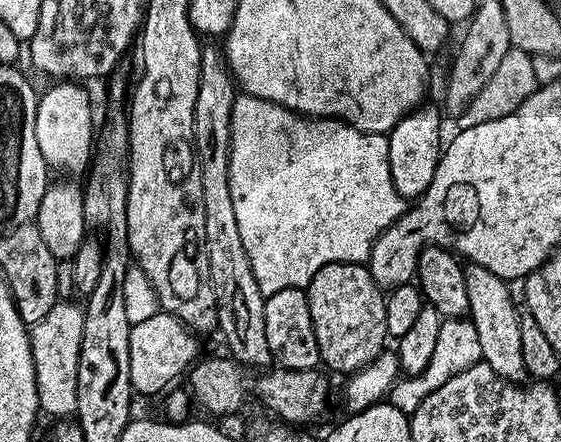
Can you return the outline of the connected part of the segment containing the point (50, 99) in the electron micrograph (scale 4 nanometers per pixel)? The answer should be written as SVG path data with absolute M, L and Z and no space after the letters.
M55 81L50 85L52 87L44 95L42 92L38 96L35 114L37 149L41 149L41 157L45 157L48 168L79 171L86 163L88 166L93 157L93 136L96 131L95 119L91 116L91 95L83 88L86 86L75 81Z

